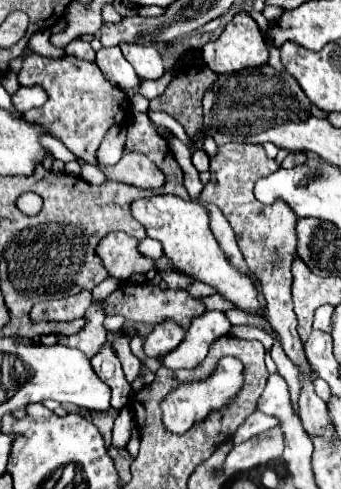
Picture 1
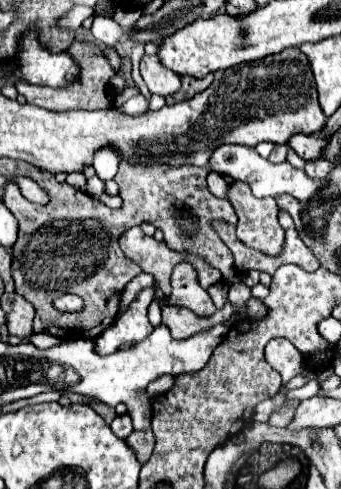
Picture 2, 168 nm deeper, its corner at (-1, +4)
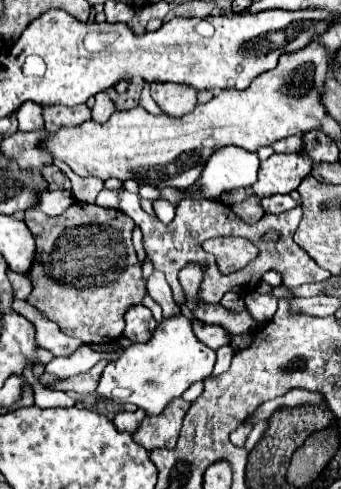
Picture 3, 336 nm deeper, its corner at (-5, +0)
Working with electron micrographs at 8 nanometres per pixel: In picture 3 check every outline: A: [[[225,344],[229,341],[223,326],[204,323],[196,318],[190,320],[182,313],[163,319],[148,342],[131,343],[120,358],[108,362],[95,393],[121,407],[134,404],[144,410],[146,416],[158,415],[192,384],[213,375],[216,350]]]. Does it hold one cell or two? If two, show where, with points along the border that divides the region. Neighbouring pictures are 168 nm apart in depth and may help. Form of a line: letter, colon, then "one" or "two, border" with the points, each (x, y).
A: two, border (191, 320), (190, 324), (193, 334), (215, 351)

